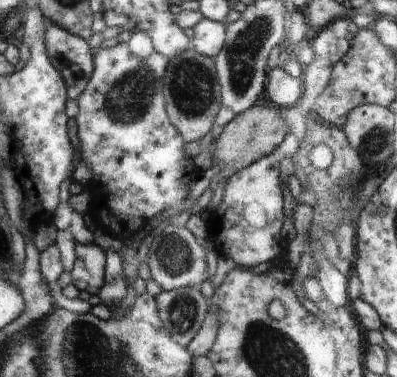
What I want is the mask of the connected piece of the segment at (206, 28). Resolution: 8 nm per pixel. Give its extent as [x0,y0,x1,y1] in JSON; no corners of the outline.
[192,17,225,57]

